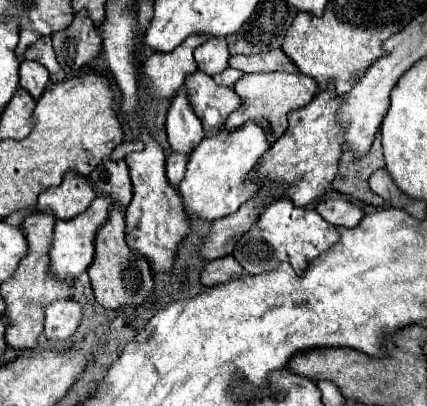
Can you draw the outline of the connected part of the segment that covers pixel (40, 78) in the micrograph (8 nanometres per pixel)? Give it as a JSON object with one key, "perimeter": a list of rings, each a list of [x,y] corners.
{"perimeter":[[[30,60],[20,62],[20,88],[30,92],[36,100],[48,88],[48,82],[50,82],[48,70],[42,64],[30,62]]]}

